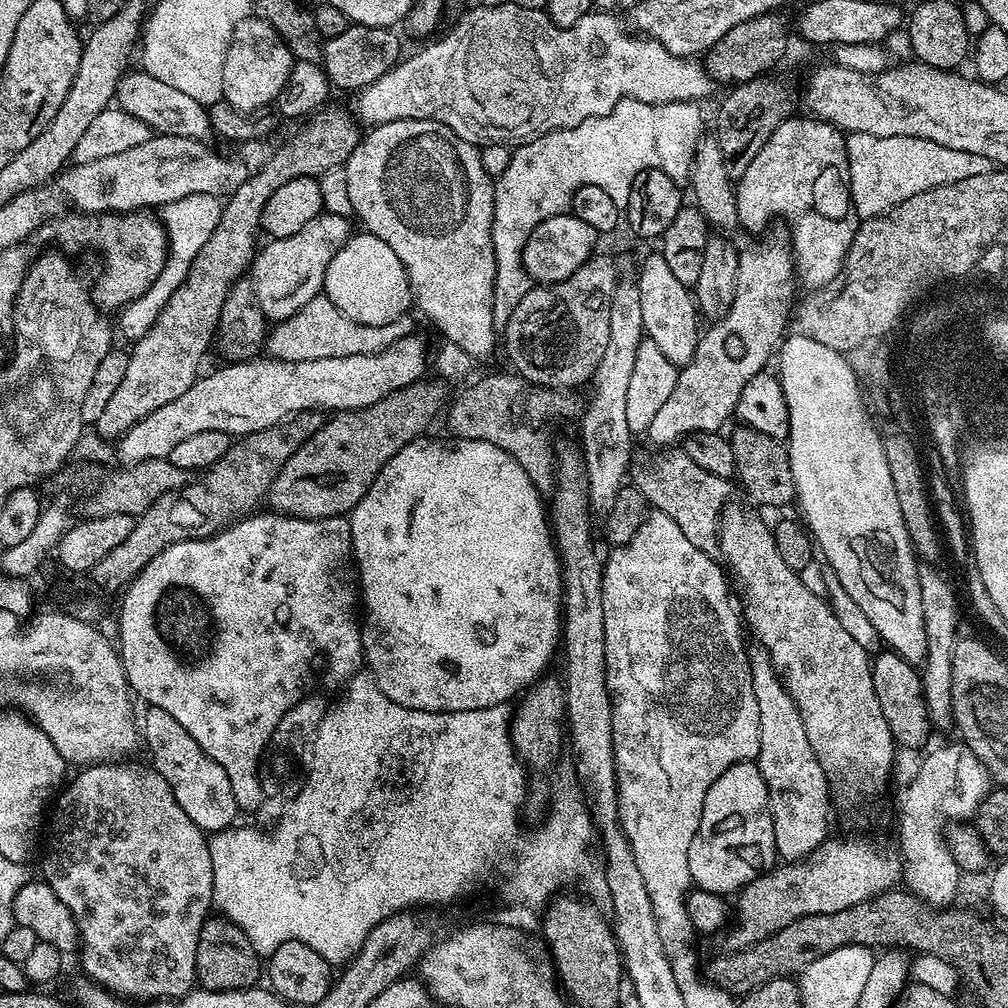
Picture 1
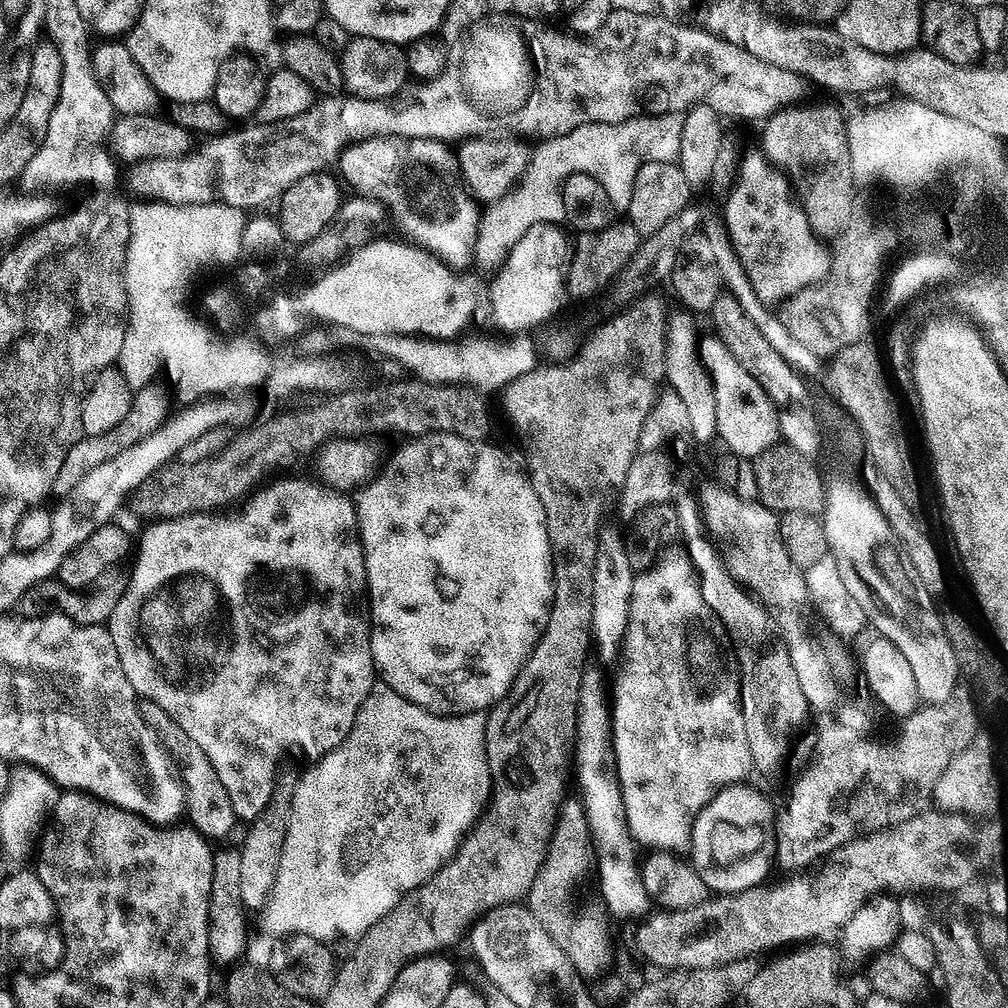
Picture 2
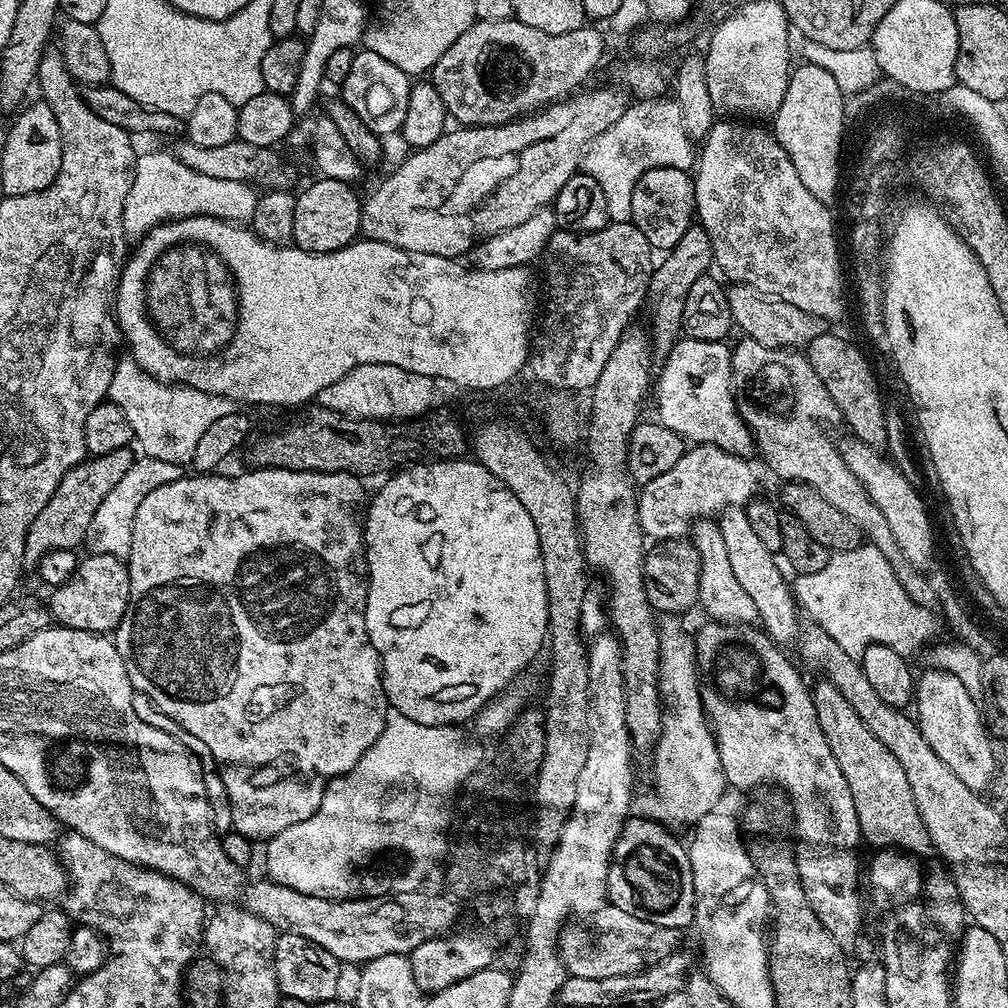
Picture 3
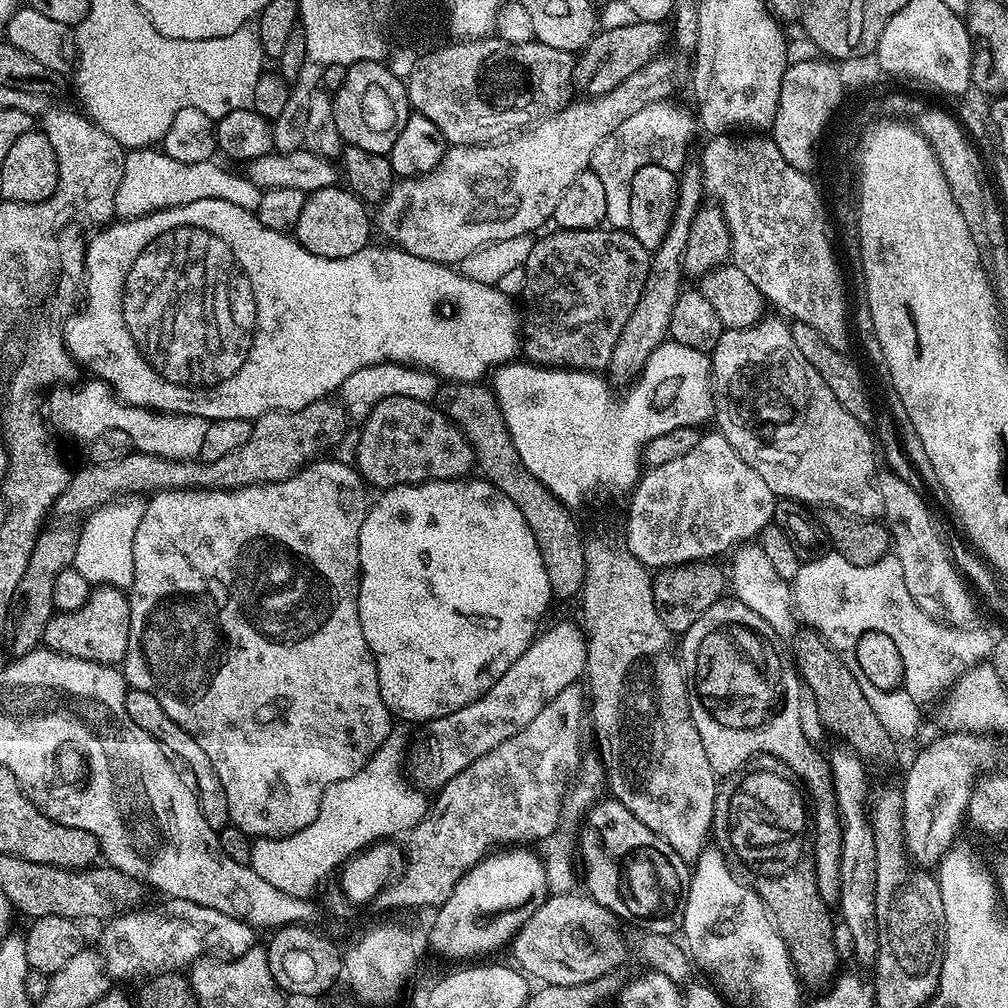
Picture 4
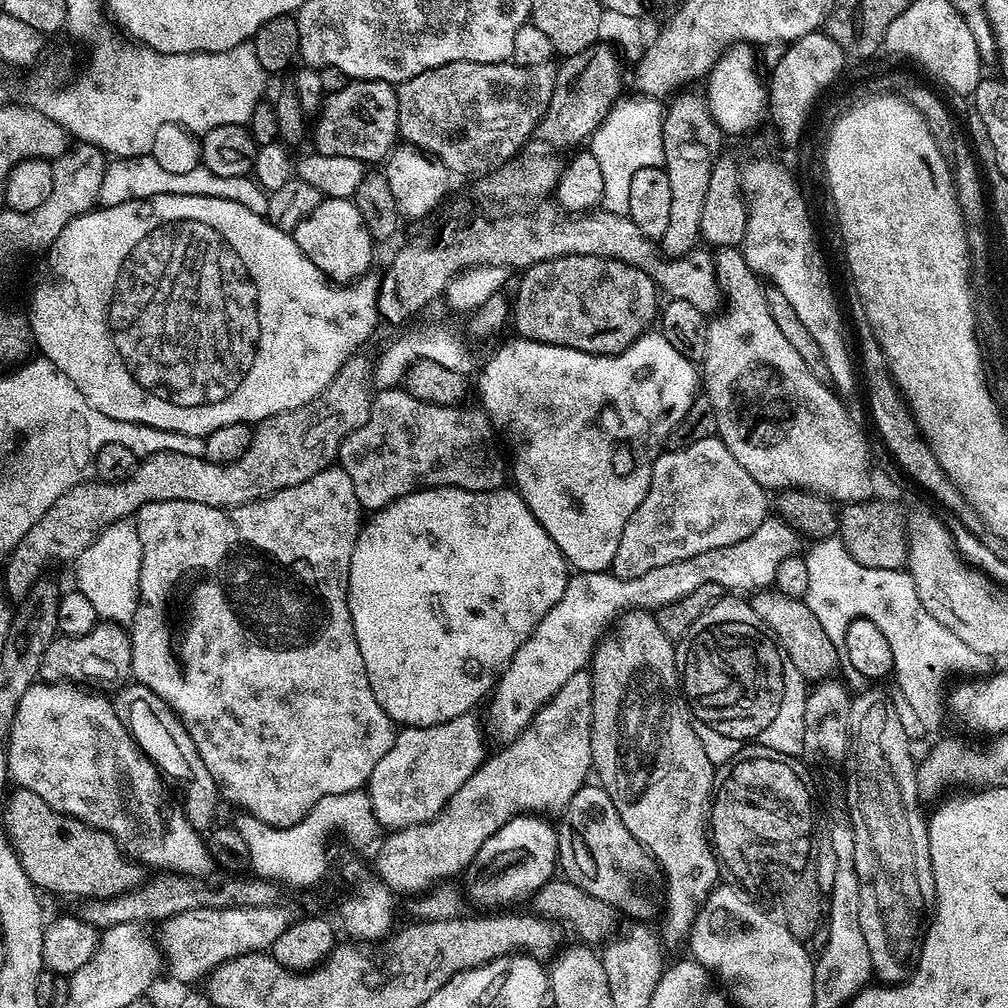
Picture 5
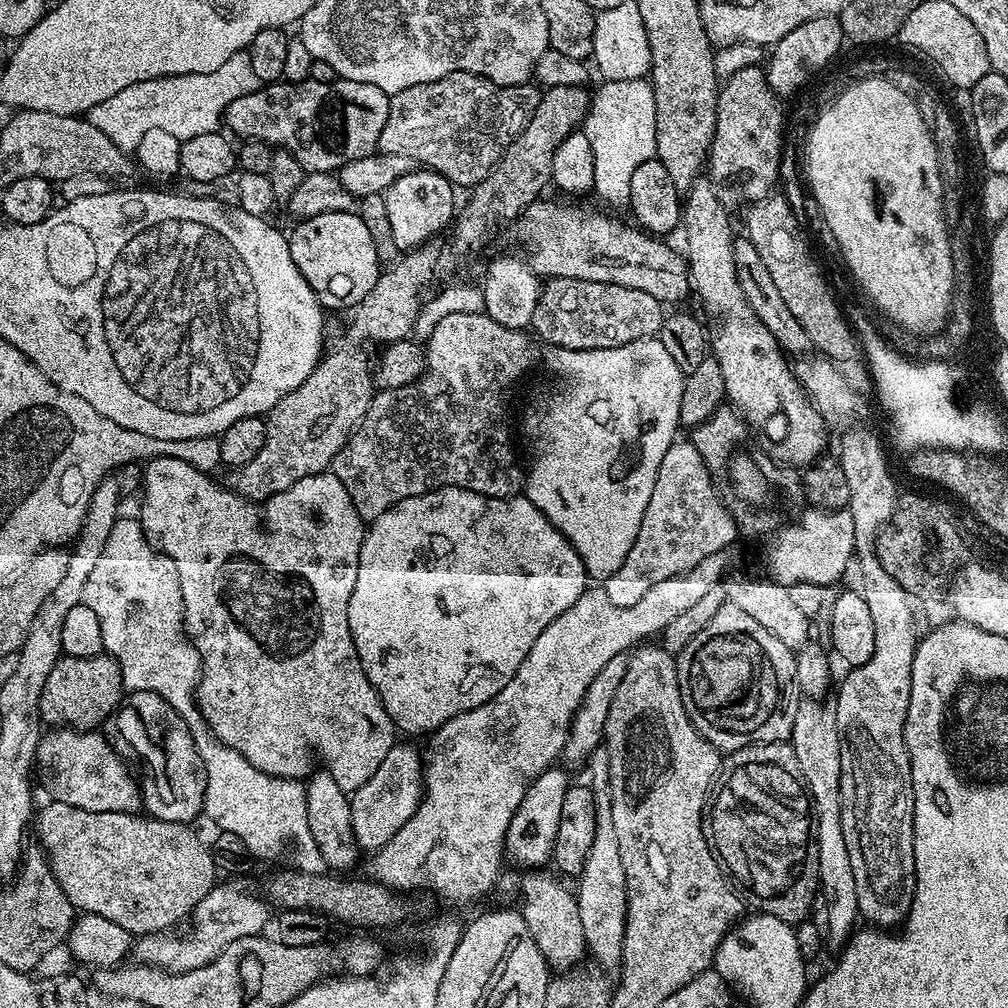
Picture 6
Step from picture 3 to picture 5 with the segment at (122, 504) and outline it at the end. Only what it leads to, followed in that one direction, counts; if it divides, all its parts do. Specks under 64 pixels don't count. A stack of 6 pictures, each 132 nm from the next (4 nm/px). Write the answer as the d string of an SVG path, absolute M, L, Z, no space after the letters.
M115 520L108 524L106 530L82 554L74 561L76 567L75 587L94 605L97 617L101 621L119 624L121 626L131 625L136 614L136 606L140 603L140 571L142 570L142 542L138 542L138 530L135 523L128 520Z

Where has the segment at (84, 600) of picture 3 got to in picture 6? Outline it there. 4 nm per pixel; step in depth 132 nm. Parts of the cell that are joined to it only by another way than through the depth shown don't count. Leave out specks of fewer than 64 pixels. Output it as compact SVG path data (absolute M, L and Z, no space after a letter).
M107 654L76 658L61 655L60 661L50 670L50 678L46 678L46 686L40 695L40 719L48 726L67 726L77 730L96 730L104 719L111 717L119 709L125 699L126 689L120 673L118 662Z

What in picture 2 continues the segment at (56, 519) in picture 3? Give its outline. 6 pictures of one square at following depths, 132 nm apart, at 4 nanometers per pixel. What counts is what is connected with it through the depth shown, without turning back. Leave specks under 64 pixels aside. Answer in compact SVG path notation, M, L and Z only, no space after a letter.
M148 390L133 395L130 414L126 414L126 418L122 418L122 422L118 422L118 426L114 426L114 430L106 430L106 434L97 436L84 436L77 444L70 446L66 459L62 461L62 467L58 469L58 478L54 478L54 486L51 490L53 497L69 496L74 490L74 486L78 486L78 482L82 482L82 478L86 478L86 474L90 474L90 470L94 470L96 466L102 466L102 462L110 462L111 459L118 458L118 454L122 454L124 450L130 450L130 446L142 442L142 438L161 431L162 425L167 419L166 404L152 391Z

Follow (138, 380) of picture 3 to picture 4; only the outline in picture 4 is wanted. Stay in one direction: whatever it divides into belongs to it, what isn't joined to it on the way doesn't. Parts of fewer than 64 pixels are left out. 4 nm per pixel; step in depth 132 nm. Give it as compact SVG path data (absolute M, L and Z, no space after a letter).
M95 378L89 381L89 384L84 384L81 388L56 386L51 389L53 392L48 400L48 408L52 411L54 427L77 436L81 442L93 440L104 431L117 428L126 430L132 439L133 449L141 452L171 460L194 460L199 457L209 421L197 416L176 416L173 412L153 412L150 408L126 404L107 384Z

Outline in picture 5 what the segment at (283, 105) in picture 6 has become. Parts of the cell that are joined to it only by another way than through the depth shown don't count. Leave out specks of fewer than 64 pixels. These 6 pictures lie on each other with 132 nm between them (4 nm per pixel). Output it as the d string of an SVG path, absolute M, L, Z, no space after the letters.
M352 80L348 83L345 88L338 90L337 92L327 93L324 97L323 104L320 105L318 109L318 115L320 117L316 120L316 129L311 129L310 140L313 140L315 151L321 152L322 154L330 154L331 156L337 156L338 158L358 158L363 160L365 165L372 166L372 164L377 160L377 162L383 161L387 157L388 153L392 151L393 148L397 147L398 144L398 98L396 97L396 88L391 84L382 82L381 80Z

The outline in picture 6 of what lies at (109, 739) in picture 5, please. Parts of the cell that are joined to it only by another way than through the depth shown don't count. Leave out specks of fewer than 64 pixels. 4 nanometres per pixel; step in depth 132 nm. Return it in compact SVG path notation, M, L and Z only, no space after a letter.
M67 726L48 730L40 737L40 745L36 751L35 767L38 776L44 779L48 787L49 797L52 800L61 800L70 806L78 806L82 810L94 810L95 812L127 812L136 814L140 808L140 788L136 785L134 777L128 773L124 760L112 749L112 744L96 730L77 730Z

